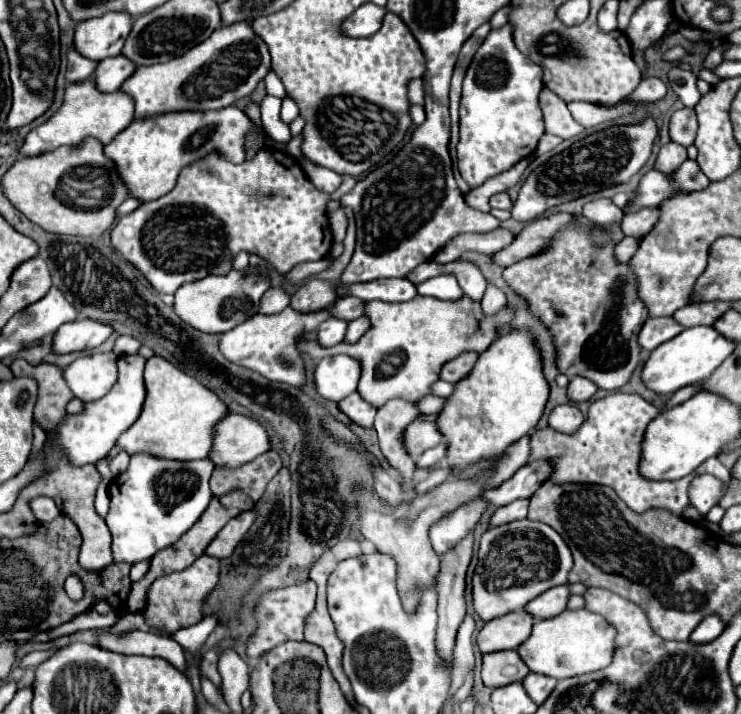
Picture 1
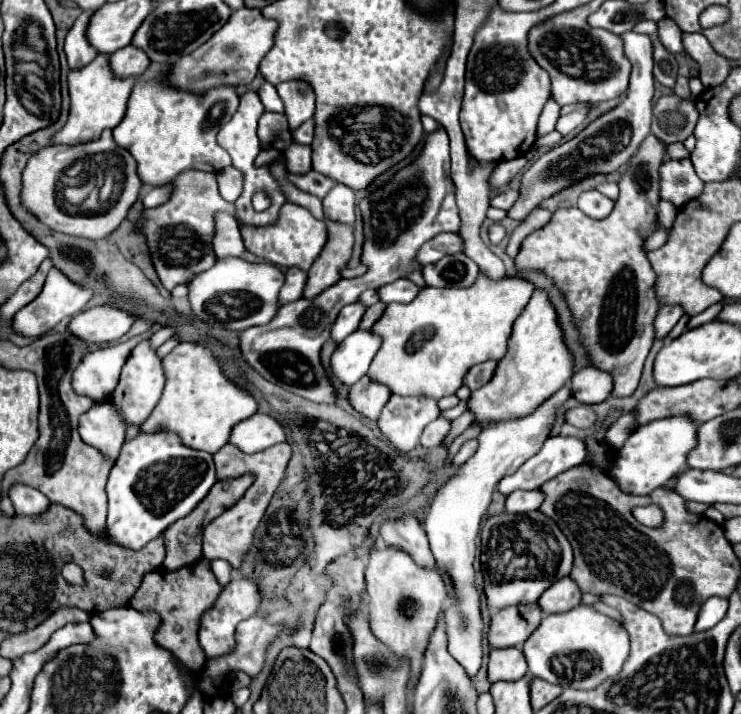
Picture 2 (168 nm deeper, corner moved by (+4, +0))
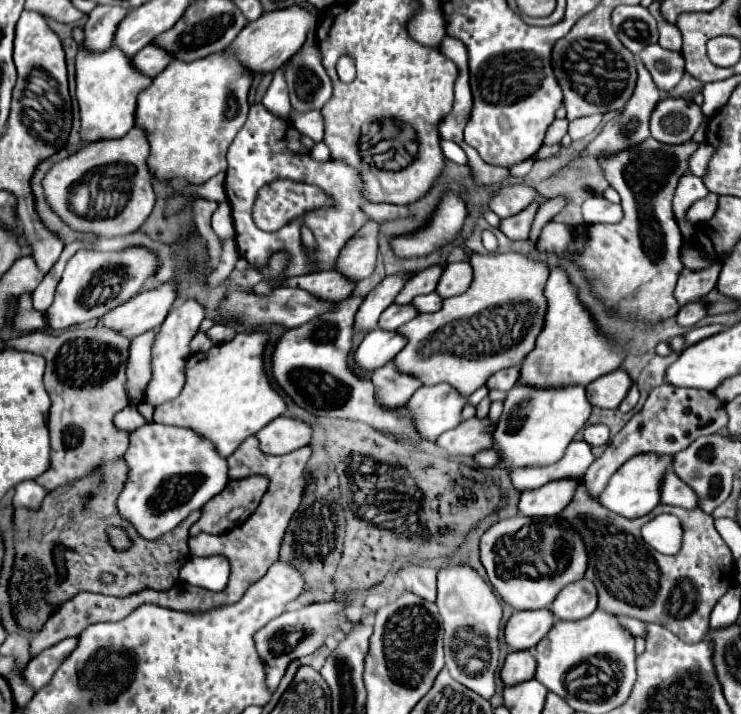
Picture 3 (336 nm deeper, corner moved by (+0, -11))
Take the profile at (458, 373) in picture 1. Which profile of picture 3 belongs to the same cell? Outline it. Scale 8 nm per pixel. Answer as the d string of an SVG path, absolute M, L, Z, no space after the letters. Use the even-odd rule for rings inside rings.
M516 365L516 367L508 367L508 369L502 369L498 373L494 373L490 379L488 379L488 387L490 389L502 389L502 391L508 391L512 389L518 379L520 379L520 367L522 365Z

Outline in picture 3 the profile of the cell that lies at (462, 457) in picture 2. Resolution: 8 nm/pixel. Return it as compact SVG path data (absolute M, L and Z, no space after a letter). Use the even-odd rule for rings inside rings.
M488 449L488 451L482 451L478 455L474 455L476 463L480 467L494 467L500 463L500 455L496 455L496 449Z

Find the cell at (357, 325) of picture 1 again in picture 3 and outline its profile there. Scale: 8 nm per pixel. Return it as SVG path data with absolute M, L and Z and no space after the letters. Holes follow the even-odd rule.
M412 303L408 305L390 305L382 315L380 315L380 321L378 321L378 327L380 329L386 329L386 331L396 331L400 325L408 323L410 319L414 319L420 311L416 311L416 307L412 307Z

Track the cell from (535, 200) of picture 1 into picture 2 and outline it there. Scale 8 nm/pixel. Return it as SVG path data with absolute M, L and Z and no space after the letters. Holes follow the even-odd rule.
M634 30L620 34L620 38L624 40L624 54L632 64L628 98L622 104L618 104L614 110L610 110L608 114L594 120L590 126L586 126L578 136L574 136L566 144L560 144L560 146L548 150L522 174L520 198L508 210L510 218L524 220L532 208L538 208L550 196L570 188L572 184L576 184L592 174L610 174L610 172L620 170L638 152L640 144L650 134L652 96L654 96L652 40L648 40L648 36L638 34Z

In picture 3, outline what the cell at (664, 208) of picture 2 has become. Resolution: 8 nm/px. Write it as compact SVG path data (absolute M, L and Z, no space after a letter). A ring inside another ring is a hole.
M710 193L708 197L704 197L702 201L696 201L690 209L688 209L688 221L692 223L700 223L700 221L708 221L712 219L712 215L716 213L718 207L718 197L714 193Z

